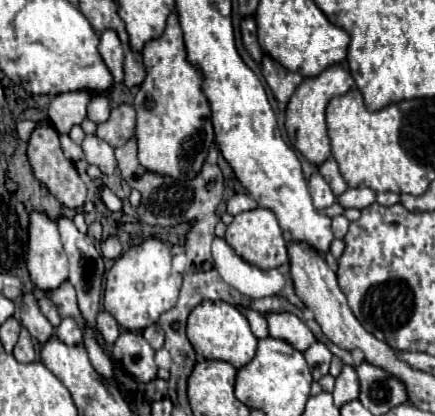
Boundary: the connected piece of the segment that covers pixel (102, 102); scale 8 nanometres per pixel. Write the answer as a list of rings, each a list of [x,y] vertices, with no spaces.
[[[95,95],[89,103],[89,113],[87,117],[93,121],[93,123],[103,123],[109,119],[109,99],[107,95]]]

